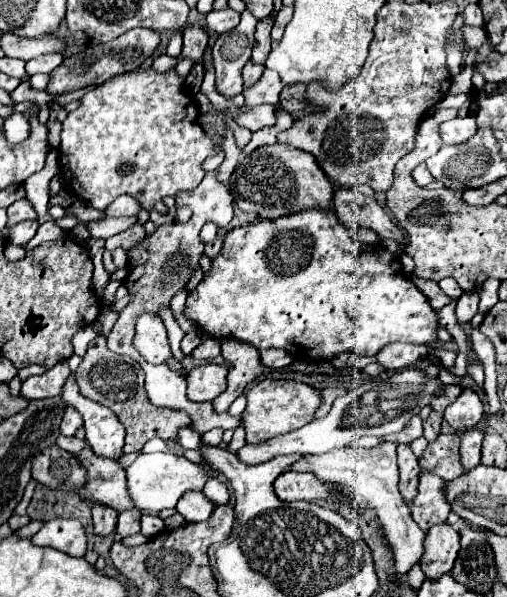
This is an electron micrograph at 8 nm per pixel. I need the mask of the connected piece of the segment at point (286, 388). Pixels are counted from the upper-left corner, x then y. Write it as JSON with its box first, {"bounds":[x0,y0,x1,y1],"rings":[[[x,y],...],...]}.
{"bounds":[241,379,321,443],"rings":[[[263,379],[259,381],[249,393],[247,393],[247,407],[241,415],[247,443],[263,443],[267,439],[273,439],[277,435],[283,435],[287,431],[299,429],[307,425],[313,419],[313,413],[321,405],[321,395],[313,387],[297,381],[285,381],[285,379]]]}

